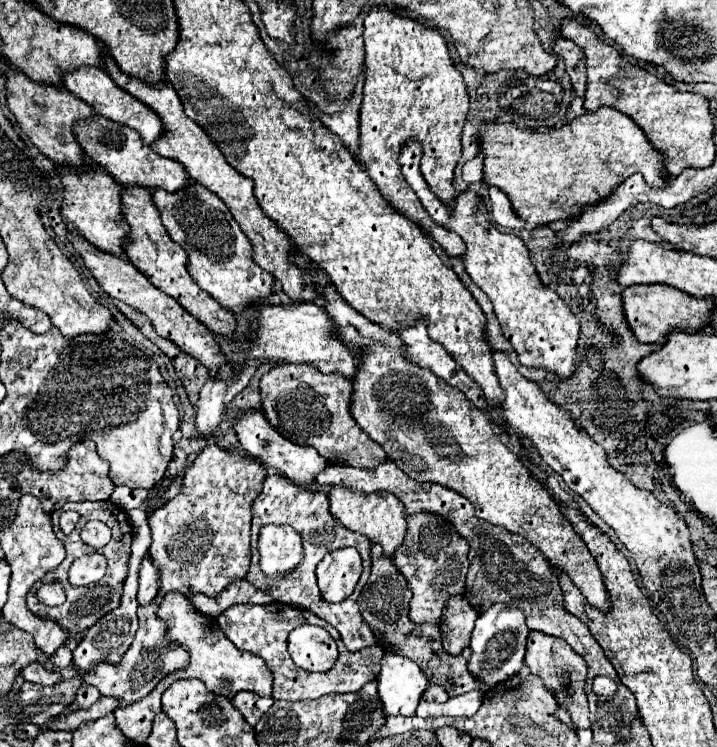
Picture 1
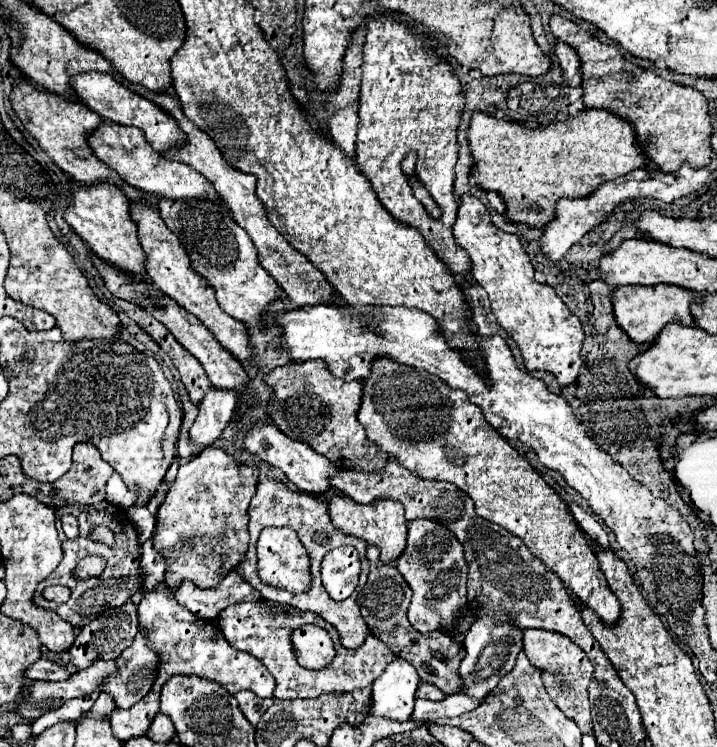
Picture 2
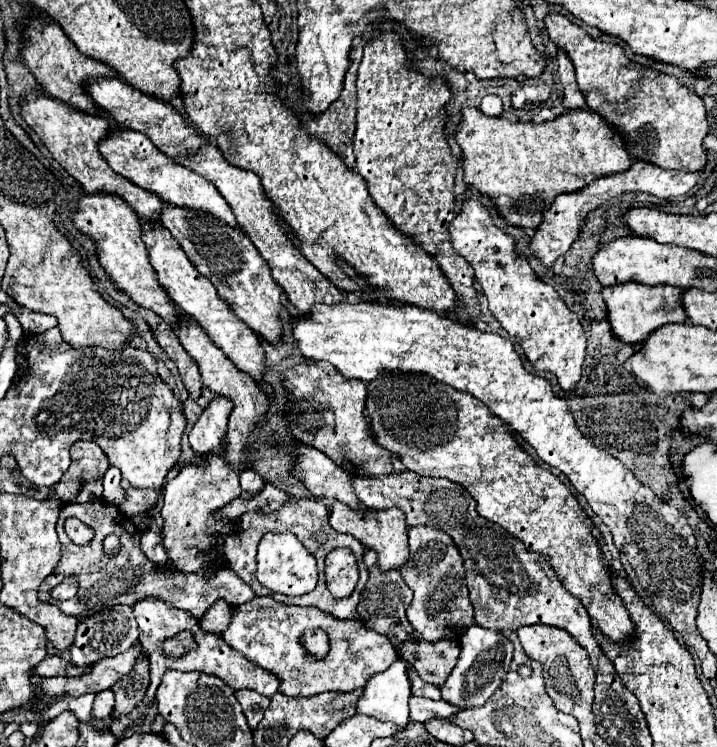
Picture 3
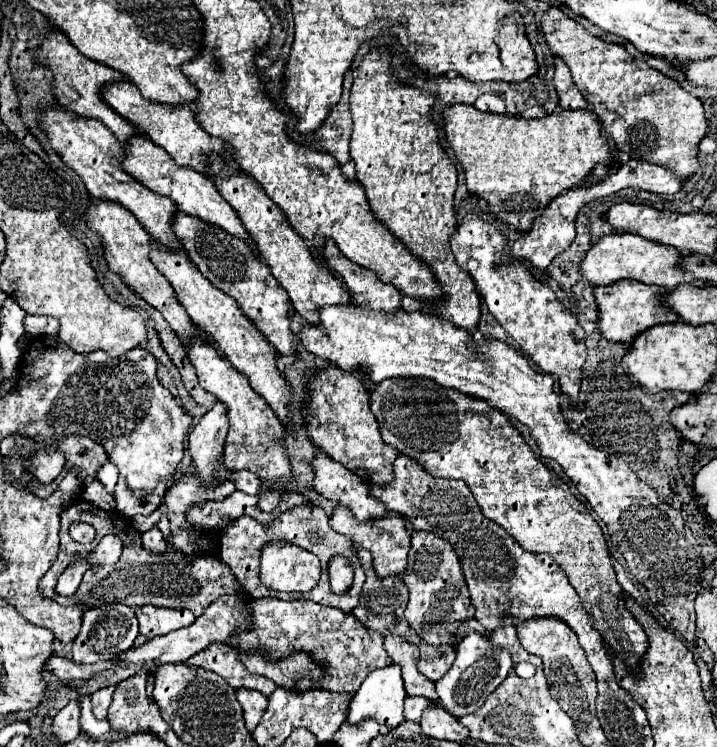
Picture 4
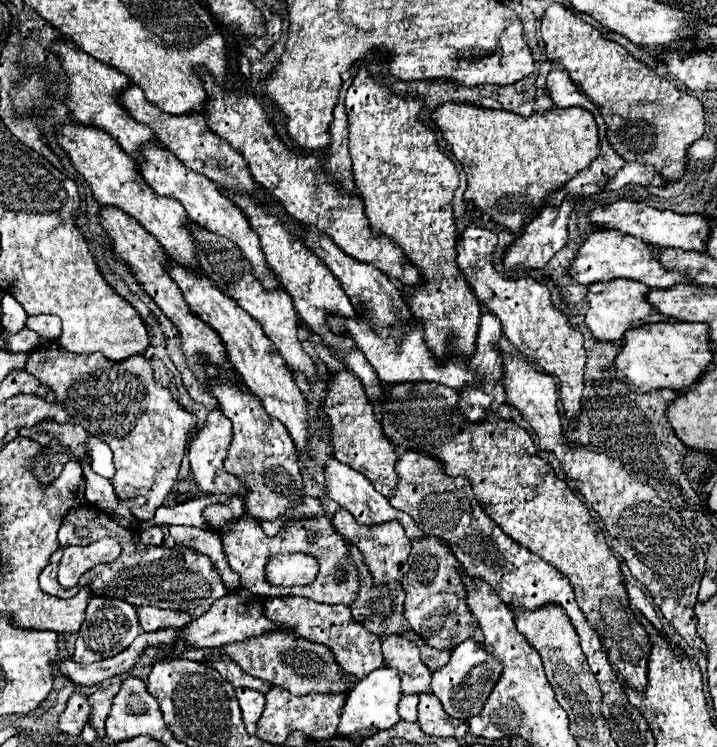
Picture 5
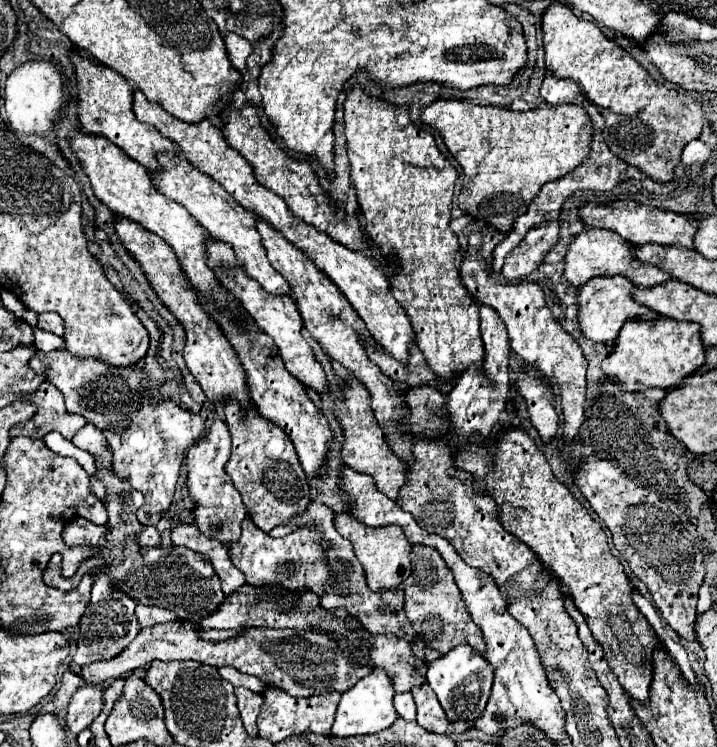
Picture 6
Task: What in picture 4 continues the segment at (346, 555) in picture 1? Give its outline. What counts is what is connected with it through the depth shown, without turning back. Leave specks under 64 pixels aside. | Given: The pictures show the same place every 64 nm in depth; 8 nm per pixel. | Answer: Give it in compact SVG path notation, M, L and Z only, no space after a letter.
M336 556L330 562L330 586L332 586L332 590L336 594L346 592L352 586L352 578L354 578L354 574L352 574L348 560L342 556Z

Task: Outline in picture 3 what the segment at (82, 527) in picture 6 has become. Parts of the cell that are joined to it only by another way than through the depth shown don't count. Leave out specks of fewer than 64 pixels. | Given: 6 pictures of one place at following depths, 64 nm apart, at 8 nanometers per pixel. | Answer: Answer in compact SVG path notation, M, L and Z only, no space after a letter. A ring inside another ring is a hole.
M86 502L86 508L82 504L66 504L64 510L60 512L56 528L58 528L58 536L62 542L60 570L54 570L50 576L44 578L44 582L40 584L38 596L40 596L40 600L54 602L54 598L50 596L50 590L58 582L62 582L66 576L76 574L78 582L80 582L78 594L70 600L64 600L60 606L62 612L72 614L76 618L96 614L98 610L116 606L116 604L134 606L136 602L146 600L146 598L162 600L174 608L188 610L188 612L192 612L192 616L200 618L206 612L206 608L212 606L218 598L228 600L232 606L250 602L254 598L252 588L248 588L248 584L244 584L236 576L236 572L232 572L232 568L228 568L228 566L208 566L210 568L210 574L208 574L208 570L204 570L204 566L198 572L180 572L180 570L172 568L170 564L166 564L166 566L154 564L140 550L140 530L134 526L134 522L130 522L130 518L126 514L122 514L122 510L118 506L112 506L108 502L106 502L106 506L102 502ZM72 516L94 528L94 538L86 546L76 546L64 532L64 520L72 518ZM110 532L114 532L120 538L120 552L112 560L108 560L102 552L102 540Z

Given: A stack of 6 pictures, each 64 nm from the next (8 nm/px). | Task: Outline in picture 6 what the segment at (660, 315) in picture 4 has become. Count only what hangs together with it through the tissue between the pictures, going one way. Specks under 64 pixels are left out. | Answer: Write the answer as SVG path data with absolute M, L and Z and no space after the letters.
M596 276L596 278L590 278L584 286L580 286L576 300L578 300L578 324L580 324L582 334L586 338L590 338L592 342L612 342L618 336L618 332L626 320L658 318L658 314L654 310L640 306L632 300L632 296L630 296L632 288L634 286L624 276Z

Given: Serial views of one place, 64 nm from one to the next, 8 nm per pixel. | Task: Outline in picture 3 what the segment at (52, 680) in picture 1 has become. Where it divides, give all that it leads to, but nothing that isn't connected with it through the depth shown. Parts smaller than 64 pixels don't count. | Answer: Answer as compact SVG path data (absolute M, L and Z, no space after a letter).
M46 656L36 668L32 668L34 676L80 676L80 674L88 674L92 670L92 666L74 666L68 660L64 660L62 656Z

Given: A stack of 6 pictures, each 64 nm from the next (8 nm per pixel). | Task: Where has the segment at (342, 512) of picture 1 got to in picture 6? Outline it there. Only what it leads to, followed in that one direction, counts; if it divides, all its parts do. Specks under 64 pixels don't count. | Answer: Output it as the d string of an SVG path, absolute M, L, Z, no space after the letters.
M336 514L334 518L334 526L336 530L352 542L354 554L360 560L364 574L366 574L366 582L370 586L370 590L380 592L380 590L392 590L398 588L408 572L410 572L410 554L412 554L412 544L406 540L404 532L396 526L384 526L384 528L370 528L362 522L358 522L354 516L350 514Z

